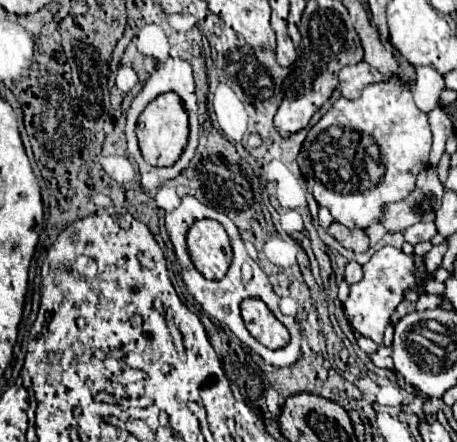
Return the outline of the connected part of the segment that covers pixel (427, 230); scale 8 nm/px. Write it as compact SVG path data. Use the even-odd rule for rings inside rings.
M415 223L405 231L405 241L411 245L417 245L421 241L431 241L437 235L437 229L433 223Z

